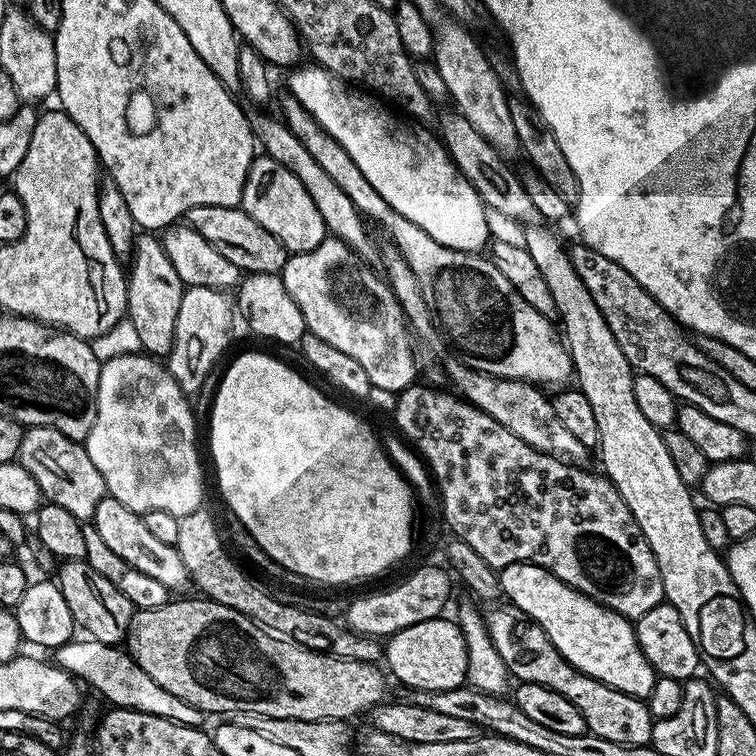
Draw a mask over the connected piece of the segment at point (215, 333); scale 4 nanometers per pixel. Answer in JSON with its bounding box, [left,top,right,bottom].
[166,286,234,394]

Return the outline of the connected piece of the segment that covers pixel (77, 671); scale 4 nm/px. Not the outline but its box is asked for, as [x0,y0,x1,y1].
[54,638,205,726]

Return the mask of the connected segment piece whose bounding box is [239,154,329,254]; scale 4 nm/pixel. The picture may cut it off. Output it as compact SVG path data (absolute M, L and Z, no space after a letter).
M263 154L253 159L246 174L239 207L250 214L258 226L270 230L270 234L274 234L290 254L314 250L329 235L328 227L322 222L322 214L318 214L318 206L314 206L314 198L306 194L306 186L302 186L302 182L298 182L282 162L274 162L274 158Z

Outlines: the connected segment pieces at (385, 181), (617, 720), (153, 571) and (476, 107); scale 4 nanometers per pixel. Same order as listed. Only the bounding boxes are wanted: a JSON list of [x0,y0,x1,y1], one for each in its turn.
[[287,62,490,253],[486,602,653,744],[90,496,190,594],[434,22,520,158]]

